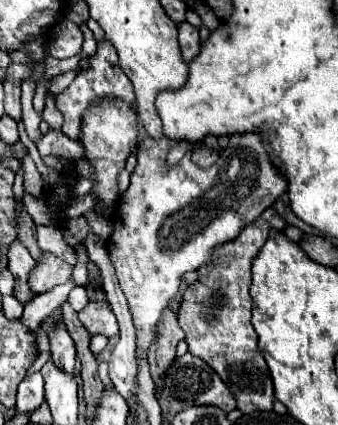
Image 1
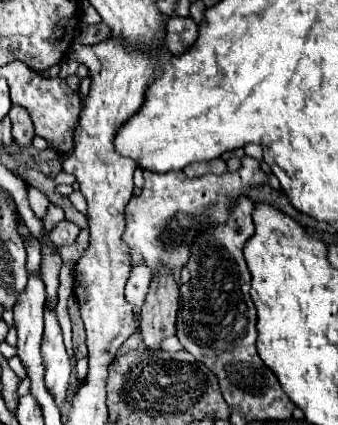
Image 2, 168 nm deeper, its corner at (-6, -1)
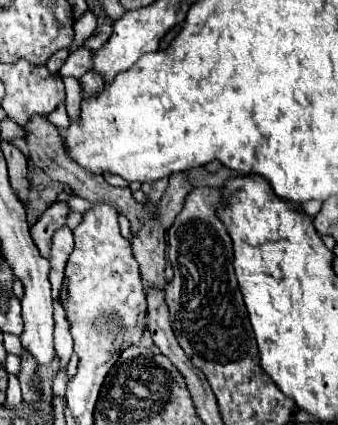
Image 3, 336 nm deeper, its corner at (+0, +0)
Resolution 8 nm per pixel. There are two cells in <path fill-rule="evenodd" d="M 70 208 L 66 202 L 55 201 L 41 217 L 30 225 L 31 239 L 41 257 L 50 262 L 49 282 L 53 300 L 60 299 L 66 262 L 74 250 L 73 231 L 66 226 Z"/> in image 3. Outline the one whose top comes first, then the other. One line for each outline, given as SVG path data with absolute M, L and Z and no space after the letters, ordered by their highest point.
M55 201L44 210L33 225L30 225L31 239L42 258L46 260L50 258L53 233L66 224L68 214L70 214L68 204Z
M63 225L53 233L50 262L49 282L52 287L53 300L60 299L61 285L64 279L66 262L74 250L74 235L69 226Z

